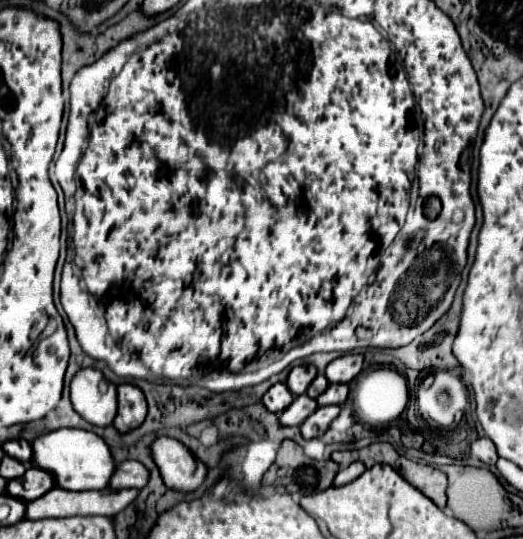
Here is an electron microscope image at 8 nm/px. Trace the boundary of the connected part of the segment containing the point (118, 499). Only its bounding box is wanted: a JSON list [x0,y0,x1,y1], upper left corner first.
[27,489,139,519]

